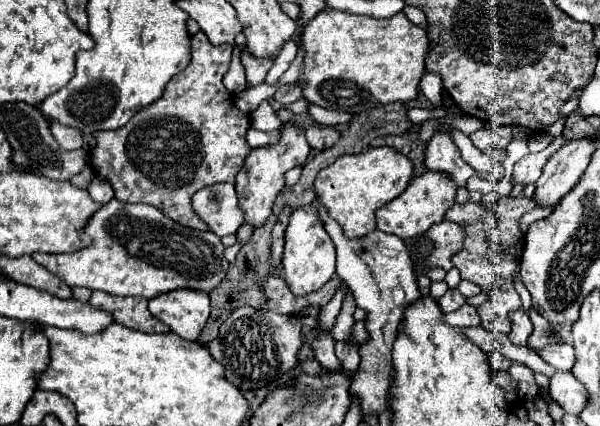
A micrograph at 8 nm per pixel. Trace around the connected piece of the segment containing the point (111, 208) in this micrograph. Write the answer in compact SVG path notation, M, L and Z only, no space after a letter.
M111 199L107 205L97 209L87 225L81 229L81 239L85 241L85 247L73 251L73 253L61 253L61 255L49 255L49 253L35 253L31 255L41 267L63 279L69 287L85 287L91 291L105 291L111 295L139 295L145 299L153 299L161 293L173 291L173 289L199 289L199 291L211 291L221 283L225 277L225 271L229 263L223 257L225 245L217 235L211 231L197 231L183 227L175 221L171 221L167 215L163 215L157 207L145 205L145 203L123 203L117 199Z

